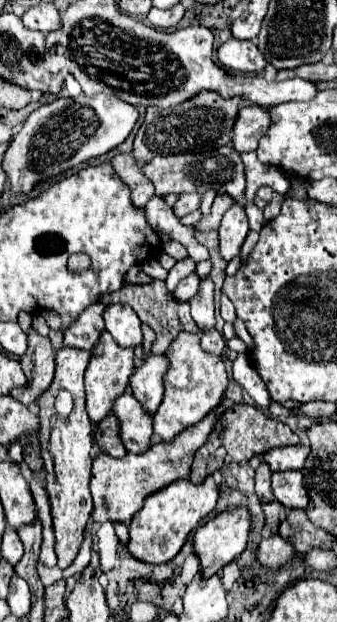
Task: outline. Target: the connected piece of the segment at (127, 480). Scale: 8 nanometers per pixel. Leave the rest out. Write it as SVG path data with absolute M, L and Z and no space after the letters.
M208 413L198 425L192 425L190 429L184 429L174 437L174 441L162 441L158 445L152 445L142 455L126 453L122 459L114 459L108 453L98 451L92 463L92 499L94 499L94 511L92 519L96 523L102 521L130 521L132 515L142 507L144 497L170 485L172 481L186 479L190 475L192 457L194 453L206 443L208 435L212 433L216 425L218 413Z

